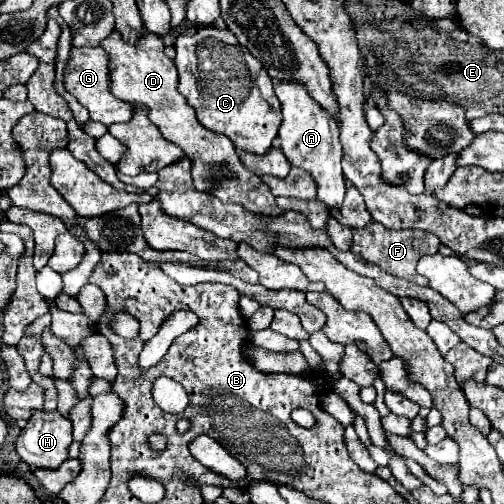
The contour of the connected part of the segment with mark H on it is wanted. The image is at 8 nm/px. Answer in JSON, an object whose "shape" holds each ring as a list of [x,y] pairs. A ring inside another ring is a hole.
{"shape":[[[36,410],[16,440],[18,456],[36,468],[56,468],[68,458],[72,422],[60,412]]]}

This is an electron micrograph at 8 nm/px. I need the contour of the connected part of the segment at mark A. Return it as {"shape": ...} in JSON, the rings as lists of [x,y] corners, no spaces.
{"shape":[[[280,82],[276,88],[276,96],[282,104],[282,126],[278,130],[280,136],[280,148],[284,156],[290,160],[292,166],[298,166],[306,172],[310,172],[318,184],[318,200],[324,202],[328,208],[340,206],[346,194],[346,180],[342,174],[342,144],[340,144],[340,132],[338,124],[312,96],[308,96],[308,90],[302,84],[296,82]]]}

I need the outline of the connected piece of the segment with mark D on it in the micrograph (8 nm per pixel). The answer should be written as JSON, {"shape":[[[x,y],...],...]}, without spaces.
{"shape":[[[118,32],[108,36],[100,44],[108,56],[110,56],[110,78],[112,78],[112,94],[128,104],[144,106],[148,110],[148,118],[158,126],[162,136],[182,148],[184,156],[192,160],[192,180],[194,186],[202,192],[208,192],[224,202],[234,202],[244,206],[246,210],[270,214],[270,216],[282,216],[284,210],[278,208],[276,198],[270,194],[270,188],[240,164],[240,158],[236,154],[234,144],[224,136],[206,130],[190,104],[184,100],[182,94],[178,94],[178,74],[174,62],[164,54],[164,42],[156,34],[142,36],[138,42],[138,48],[132,44],[126,44]]]}

